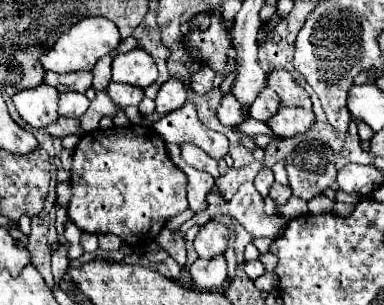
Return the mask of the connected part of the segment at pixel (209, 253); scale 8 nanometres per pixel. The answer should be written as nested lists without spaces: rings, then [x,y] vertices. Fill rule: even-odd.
[[[210,220],[200,228],[200,232],[194,240],[194,248],[200,258],[214,258],[214,256],[226,252],[228,236],[230,236],[228,228],[222,222]]]

